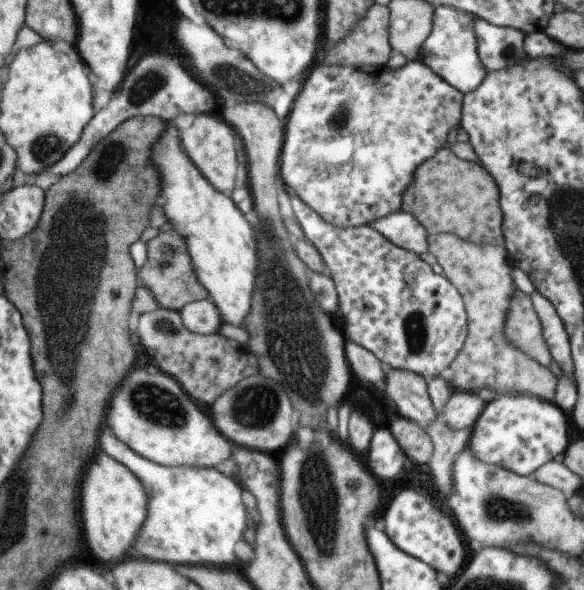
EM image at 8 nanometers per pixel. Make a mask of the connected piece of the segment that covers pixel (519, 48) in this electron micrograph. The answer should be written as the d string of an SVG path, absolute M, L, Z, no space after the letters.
M476 16L476 48L486 72L508 69L516 63L526 63L526 35L512 27L495 26Z

